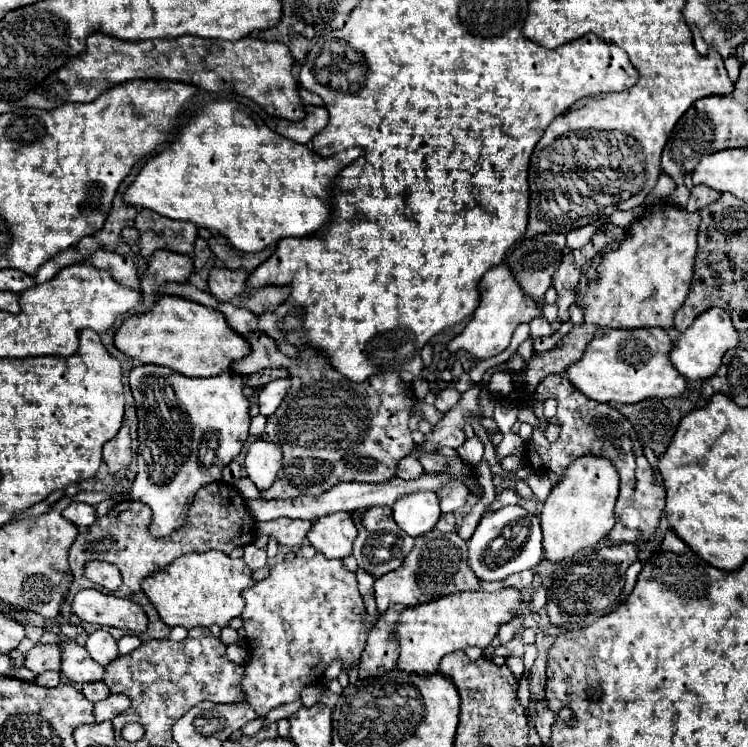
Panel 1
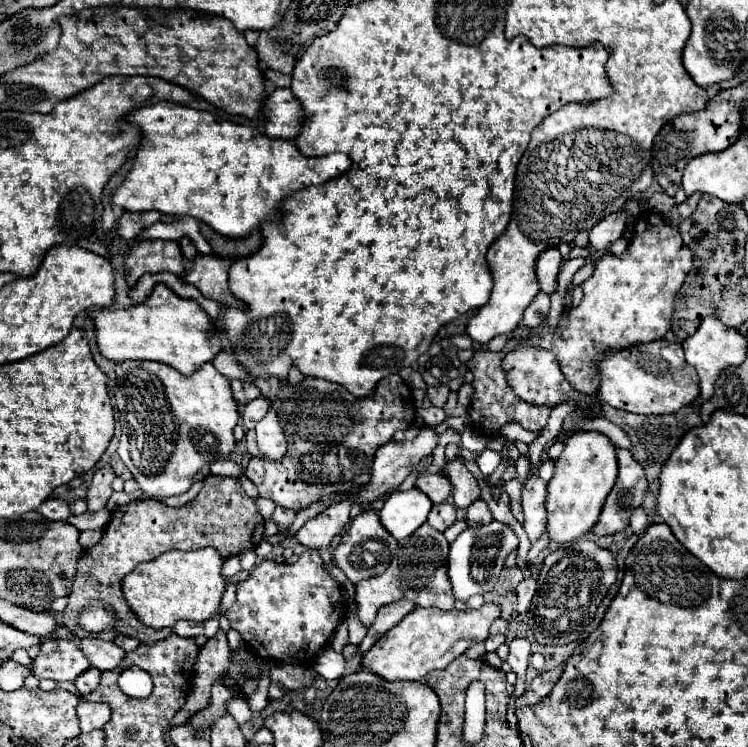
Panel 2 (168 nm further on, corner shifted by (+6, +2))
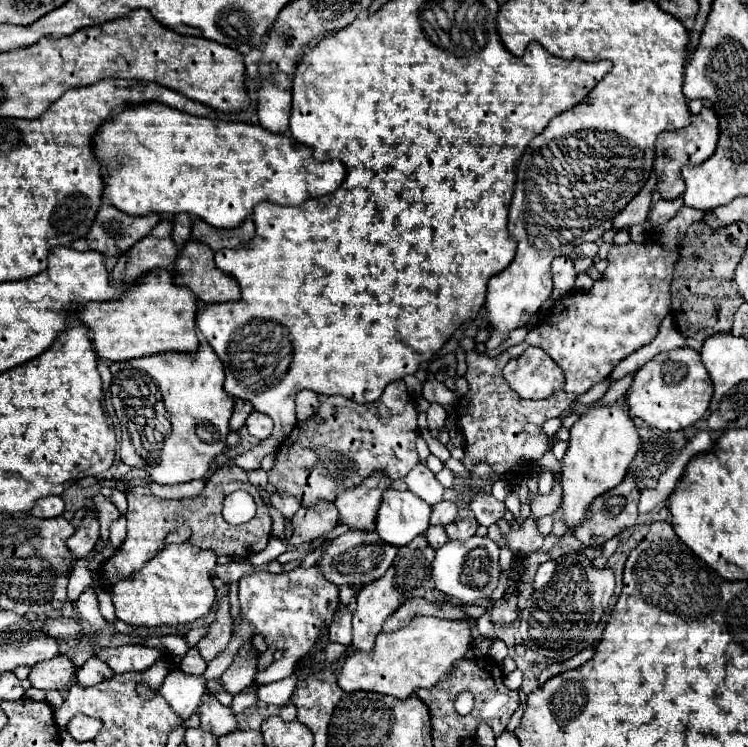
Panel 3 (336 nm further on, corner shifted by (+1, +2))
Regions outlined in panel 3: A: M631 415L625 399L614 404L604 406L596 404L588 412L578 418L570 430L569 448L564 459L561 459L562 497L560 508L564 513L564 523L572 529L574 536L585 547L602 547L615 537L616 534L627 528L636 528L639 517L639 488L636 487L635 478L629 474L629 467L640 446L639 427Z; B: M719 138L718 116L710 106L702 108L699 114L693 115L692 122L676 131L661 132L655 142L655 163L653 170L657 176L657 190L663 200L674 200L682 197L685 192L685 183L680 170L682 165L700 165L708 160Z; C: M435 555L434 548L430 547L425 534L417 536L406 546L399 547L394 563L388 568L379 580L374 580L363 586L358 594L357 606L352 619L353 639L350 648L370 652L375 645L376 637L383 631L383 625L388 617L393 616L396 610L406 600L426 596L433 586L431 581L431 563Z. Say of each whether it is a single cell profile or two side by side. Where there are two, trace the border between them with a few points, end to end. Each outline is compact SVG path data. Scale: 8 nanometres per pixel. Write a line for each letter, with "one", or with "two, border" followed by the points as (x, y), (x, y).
A: two, border (628, 472), (621, 482), (598, 495), (589, 504), (581, 522), (572, 530)
B: one
C: one

